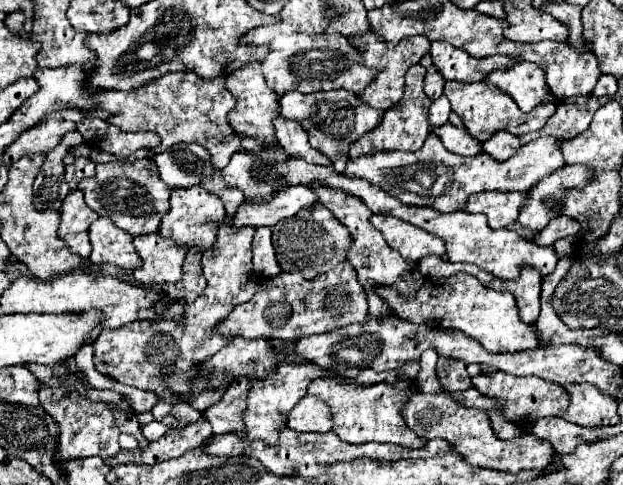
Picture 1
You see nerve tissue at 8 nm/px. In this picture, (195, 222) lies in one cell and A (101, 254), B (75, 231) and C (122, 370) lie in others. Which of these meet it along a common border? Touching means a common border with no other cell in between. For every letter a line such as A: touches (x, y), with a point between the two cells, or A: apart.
A: apart
B: apart
C: touches (215, 240)

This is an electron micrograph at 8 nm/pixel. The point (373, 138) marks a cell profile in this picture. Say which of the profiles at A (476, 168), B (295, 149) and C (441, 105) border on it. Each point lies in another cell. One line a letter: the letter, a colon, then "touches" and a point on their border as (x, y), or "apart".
A: touches (392, 149)
B: apart
C: touches (428, 113)

